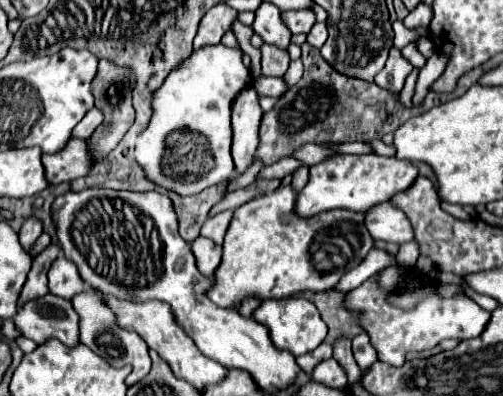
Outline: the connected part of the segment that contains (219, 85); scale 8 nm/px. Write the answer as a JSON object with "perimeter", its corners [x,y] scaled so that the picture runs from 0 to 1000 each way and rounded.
{"perimeter":[[[423,114],[384,129],[360,174],[336,184],[304,245],[304,301],[276,341],[268,402],[292,447],[356,492],[388,492],[463,442],[459,402],[459,260],[495,215],[483,129]]]}

